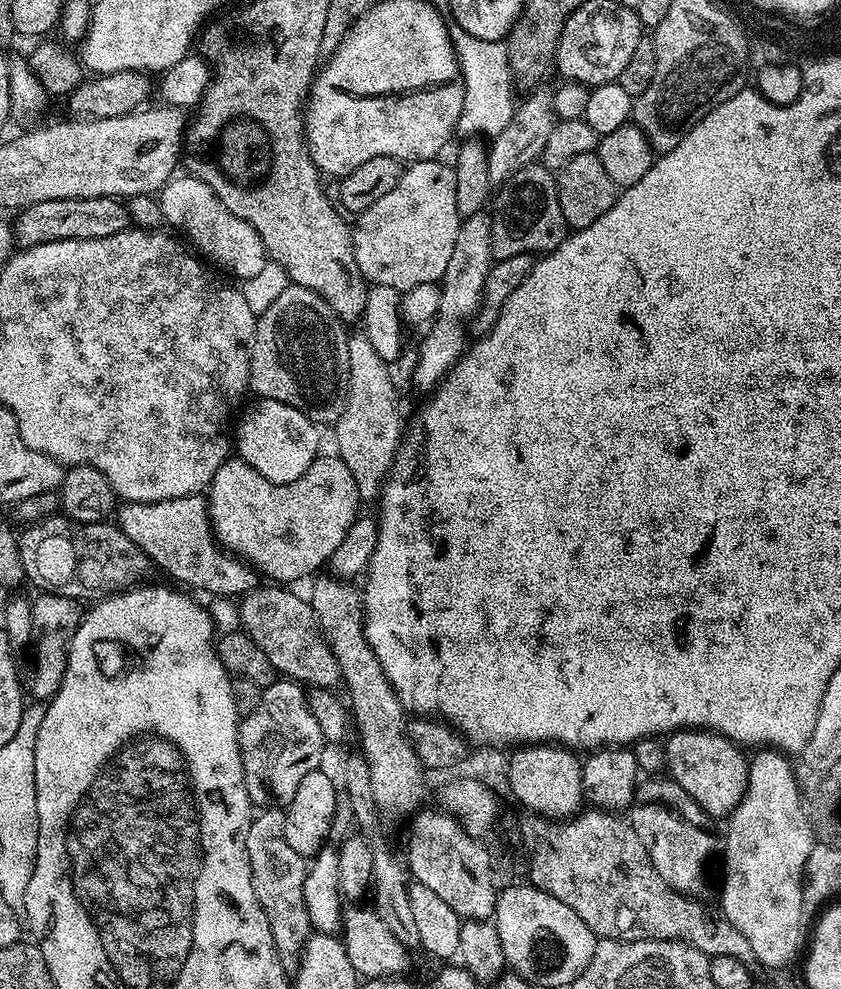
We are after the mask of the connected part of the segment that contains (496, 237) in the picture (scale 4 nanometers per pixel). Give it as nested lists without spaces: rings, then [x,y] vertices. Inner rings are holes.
[[[539,163],[518,170],[499,189],[500,201],[492,218],[492,255],[496,260],[514,258],[514,254],[552,252],[570,234],[557,190],[557,177]]]

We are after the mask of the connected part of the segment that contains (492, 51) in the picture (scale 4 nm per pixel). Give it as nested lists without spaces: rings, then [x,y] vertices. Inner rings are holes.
[[[466,29],[456,32],[456,36],[460,36],[460,40],[453,40],[452,45],[464,79],[464,101],[456,132],[464,138],[494,138],[510,126],[510,118],[518,105],[517,89],[508,61],[508,45],[498,40],[474,38],[474,34]]]

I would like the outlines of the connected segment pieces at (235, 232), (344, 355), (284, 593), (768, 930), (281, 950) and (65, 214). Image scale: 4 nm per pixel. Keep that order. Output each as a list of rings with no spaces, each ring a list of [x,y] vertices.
[[[179,176],[173,177],[162,187],[159,193],[158,199],[165,221],[186,233],[198,248],[196,250],[213,265],[218,264],[220,267],[232,272],[241,281],[254,278],[264,269],[268,262],[265,243],[262,242],[261,235],[258,234],[252,224],[227,211],[225,204],[221,202],[212,187],[196,177],[184,176],[180,178]]]
[[[292,284],[264,312],[259,313],[256,333],[252,343],[252,361],[248,375],[248,387],[259,399],[277,399],[292,407],[303,409],[317,425],[335,425],[346,410],[346,398],[350,386],[350,335],[345,321],[314,290],[304,288],[301,284]]]
[[[258,586],[245,593],[239,601],[242,626],[262,646],[277,673],[291,678],[301,685],[335,689],[341,683],[338,658],[330,650],[320,630],[320,623],[311,603],[304,600],[288,586]]]
[[[760,750],[755,757],[751,757],[748,765],[748,785],[744,791],[742,802],[727,817],[728,837],[722,840],[722,856],[724,852],[724,881],[720,884],[720,908],[723,919],[731,922],[733,929],[742,939],[748,943],[750,951],[756,955],[756,960],[760,964],[765,964],[768,968],[784,968],[800,952],[800,943],[805,943],[806,932],[804,936],[804,915],[806,909],[804,906],[804,867],[810,858],[810,850],[814,843],[814,833],[812,831],[812,821],[806,811],[806,805],[800,790],[800,783],[796,781],[796,770],[793,761],[785,753],[779,750]]]
[[[264,806],[253,815],[246,834],[246,854],[250,854],[254,898],[258,898],[258,906],[262,906],[262,914],[266,914],[270,922],[270,934],[284,971],[295,973],[300,964],[300,951],[314,934],[314,929],[303,898],[309,861],[302,854],[297,854],[290,842],[286,842],[286,811],[283,807]]]
[[[115,196],[98,198],[50,198],[50,202],[34,202],[14,220],[14,240],[20,248],[42,246],[46,242],[110,238],[110,234],[127,232],[132,224],[128,205]]]

